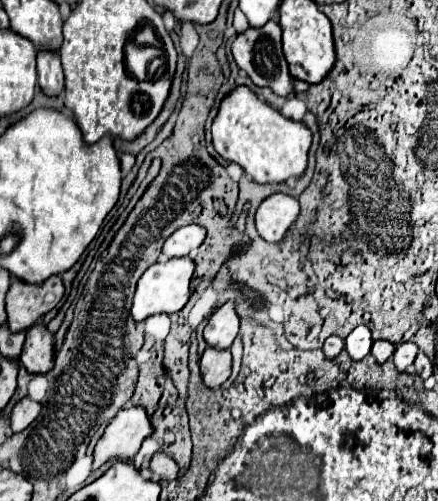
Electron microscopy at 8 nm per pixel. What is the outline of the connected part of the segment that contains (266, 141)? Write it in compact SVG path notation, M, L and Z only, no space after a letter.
M246 85L234 87L218 107L218 113L212 123L212 145L214 149L226 159L238 163L256 183L280 183L288 177L300 177L306 169L308 161L308 149L312 143L312 133L302 121L294 121L284 117L280 111L276 111L266 101L260 101L254 91L250 91Z

